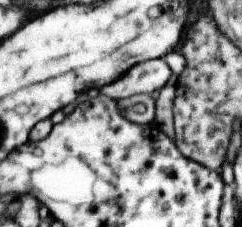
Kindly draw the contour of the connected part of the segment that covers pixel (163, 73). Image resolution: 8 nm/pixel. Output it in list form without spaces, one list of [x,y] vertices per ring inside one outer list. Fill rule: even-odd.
[[[162,57],[148,60],[142,64],[136,64],[114,82],[102,86],[97,93],[115,101],[136,94],[150,94],[154,90],[159,91],[170,78],[170,74],[171,70]]]

